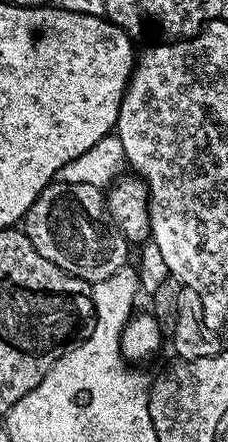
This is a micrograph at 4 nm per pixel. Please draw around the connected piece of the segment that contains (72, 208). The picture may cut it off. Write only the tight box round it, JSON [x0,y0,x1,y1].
[23,180,131,283]

